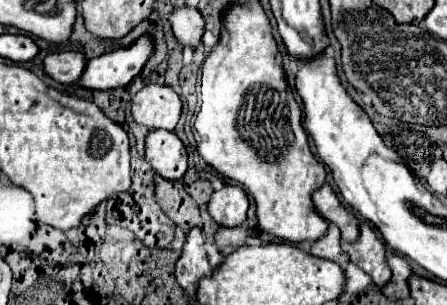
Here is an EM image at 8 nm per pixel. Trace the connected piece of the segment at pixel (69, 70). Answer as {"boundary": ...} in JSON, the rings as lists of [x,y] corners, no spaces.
{"boundary":[[[80,51],[54,53],[44,59],[44,69],[58,83],[64,83],[64,85],[78,83],[86,69],[86,57]]]}

